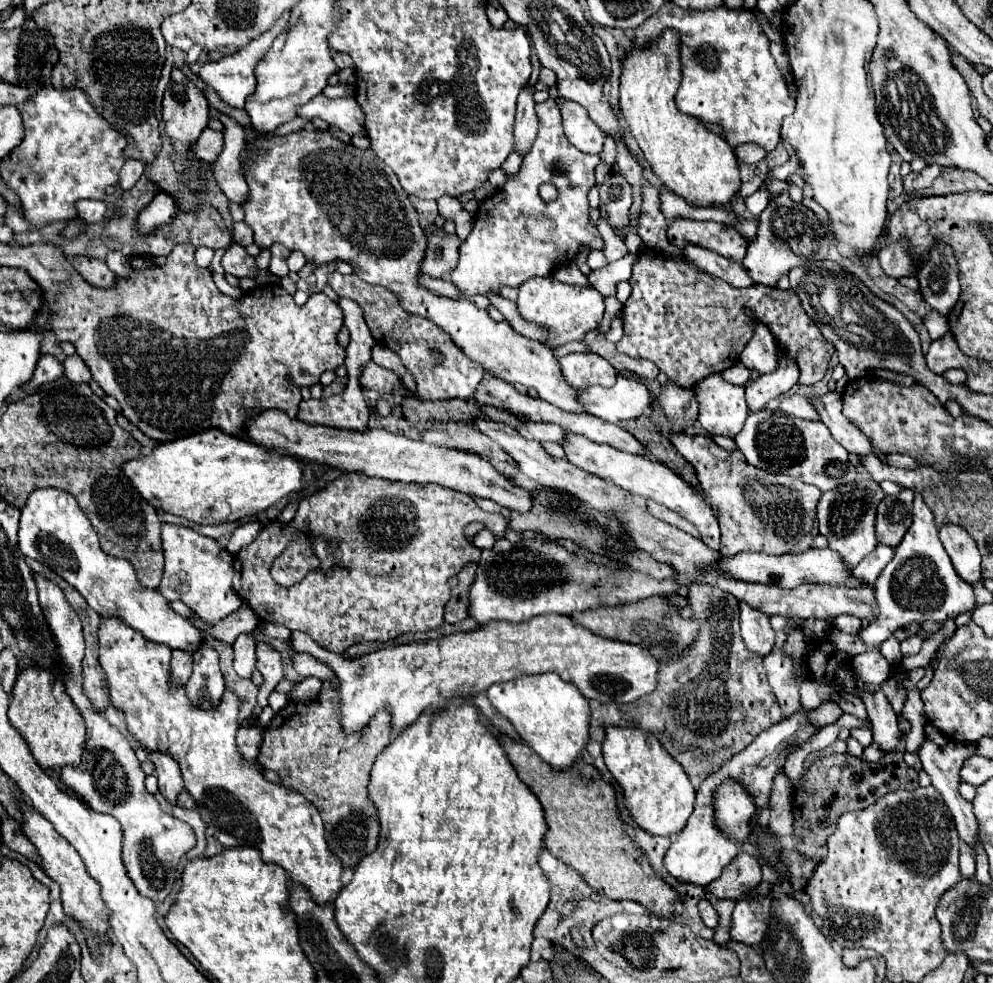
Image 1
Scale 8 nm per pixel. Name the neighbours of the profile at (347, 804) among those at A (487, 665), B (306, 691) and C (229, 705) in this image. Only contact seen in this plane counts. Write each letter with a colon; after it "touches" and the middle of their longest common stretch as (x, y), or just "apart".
A: touches (366, 723)
B: touches (308, 699)
C: touches (321, 819)

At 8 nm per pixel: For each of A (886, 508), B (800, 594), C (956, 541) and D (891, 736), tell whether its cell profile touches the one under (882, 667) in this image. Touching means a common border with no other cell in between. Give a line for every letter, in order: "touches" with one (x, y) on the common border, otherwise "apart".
A: touches (910, 523)
B: touches (877, 605)
C: touches (949, 558)
D: touches (872, 683)

